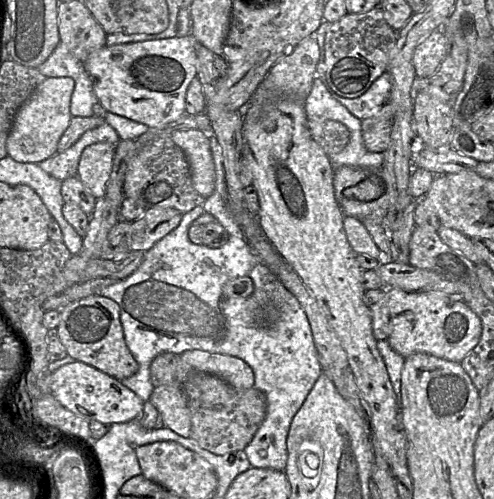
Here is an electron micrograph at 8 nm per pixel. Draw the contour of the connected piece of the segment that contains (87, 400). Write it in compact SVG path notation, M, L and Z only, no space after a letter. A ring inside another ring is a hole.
M79 361L64 364L50 373L50 394L74 414L108 426L137 420L145 403L121 380Z

